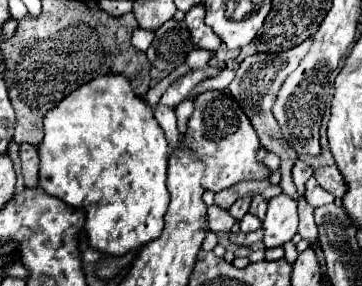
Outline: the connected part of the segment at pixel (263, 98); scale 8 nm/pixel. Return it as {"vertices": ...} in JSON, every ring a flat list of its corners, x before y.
{"vertices":[[312,38,306,40,306,42,302,42,300,46,296,46,296,48,292,48,292,50,280,52,280,54,254,54,254,56,244,58,244,62,240,64,240,68,236,70,234,80,232,80,230,86,228,86,230,94,240,102,240,108,246,112,246,116,250,118,254,130,258,132,260,144,262,144,266,150,270,150,270,152,274,152,274,154,280,156,280,160,282,160,282,164,280,164,280,170,282,170,280,188,282,188,282,192,284,192,286,196,292,196,292,198,296,198,296,194,298,194,298,192,296,192,296,186,294,186,294,182,292,182,292,176,290,176,290,170,292,170,292,166,294,166,296,154,294,154,294,150,286,144,286,140,282,138,282,132,280,132,280,128,278,128,278,124,276,124,276,120,274,120,274,116,272,116,272,104,274,104,274,98,276,98,276,94,278,94,278,90,280,90,284,78,286,78,290,72,294,72,294,68,298,68,300,60,302,60,304,54,308,52,310,42,312,42]]}

